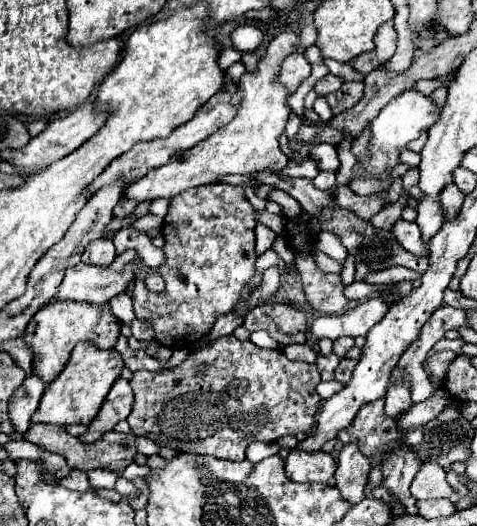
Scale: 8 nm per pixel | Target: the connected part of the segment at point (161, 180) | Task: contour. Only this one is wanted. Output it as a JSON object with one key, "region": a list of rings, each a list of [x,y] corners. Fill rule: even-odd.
{"region":[[[291,30],[279,32],[269,42],[265,56],[257,64],[257,70],[241,76],[239,88],[231,98],[231,104],[235,104],[235,110],[237,110],[235,118],[229,124],[221,126],[203,142],[195,144],[193,148],[173,154],[165,166],[147,170],[143,178],[127,186],[125,196],[137,202],[155,200],[155,198],[173,198],[185,192],[187,188],[213,184],[223,174],[249,176],[263,168],[273,168],[273,170],[285,168],[289,160],[281,152],[279,136],[285,132],[291,108],[287,104],[289,90],[279,80],[279,72],[281,72],[281,62],[295,50],[299,50],[299,36]]]}

